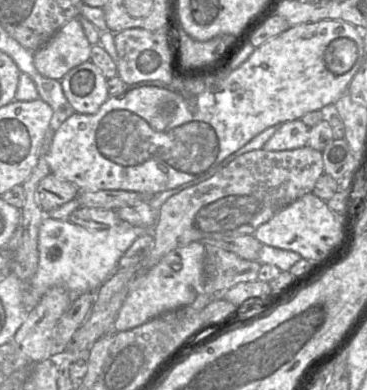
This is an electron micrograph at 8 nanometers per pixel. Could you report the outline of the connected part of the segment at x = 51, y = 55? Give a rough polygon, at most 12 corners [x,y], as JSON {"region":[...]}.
{"region":[[74,18],[34,52],[42,76],[61,80],[90,61]]}

